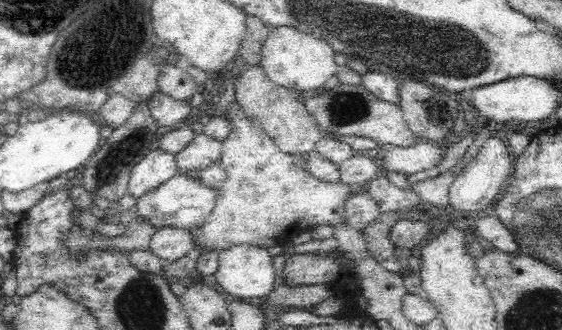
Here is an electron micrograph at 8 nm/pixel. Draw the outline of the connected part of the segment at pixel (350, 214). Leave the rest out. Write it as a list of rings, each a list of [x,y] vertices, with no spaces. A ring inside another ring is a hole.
[[[368,194],[352,195],[345,200],[345,221],[357,231],[367,229],[371,222],[378,220],[380,209],[377,202]]]

